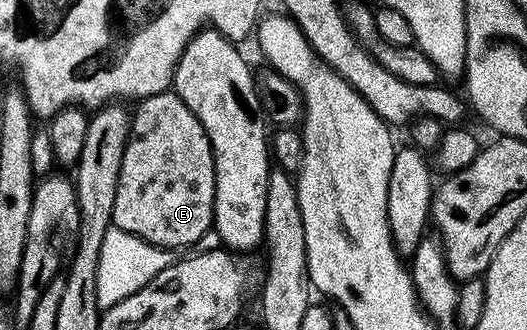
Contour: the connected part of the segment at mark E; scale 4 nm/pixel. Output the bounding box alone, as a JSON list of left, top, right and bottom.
[113,92,215,248]

